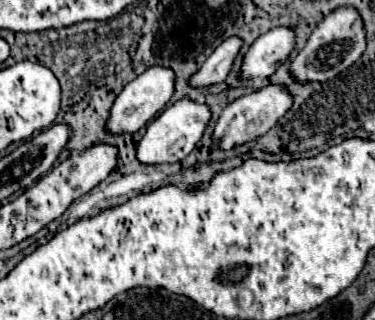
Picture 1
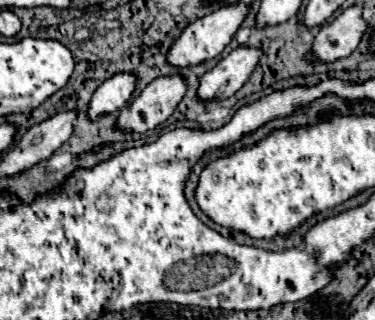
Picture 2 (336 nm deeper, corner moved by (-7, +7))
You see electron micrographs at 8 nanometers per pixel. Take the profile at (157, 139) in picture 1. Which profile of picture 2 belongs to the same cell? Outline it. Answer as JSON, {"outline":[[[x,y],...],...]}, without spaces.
{"outline":[[[238,46],[226,58],[222,58],[216,68],[202,76],[198,96],[202,100],[234,96],[250,78],[260,56],[262,50],[256,46]]]}

